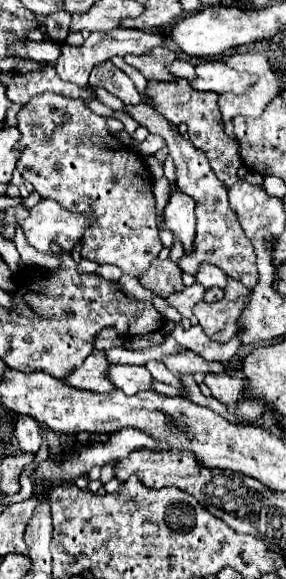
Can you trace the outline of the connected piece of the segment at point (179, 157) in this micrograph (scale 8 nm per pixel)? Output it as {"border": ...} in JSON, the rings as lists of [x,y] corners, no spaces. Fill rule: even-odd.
{"border":[[[144,103],[128,105],[128,107],[124,107],[124,111],[128,111],[128,115],[132,119],[136,119],[140,125],[146,125],[146,129],[150,133],[156,133],[166,139],[166,145],[168,145],[170,155],[176,165],[176,185],[180,191],[184,191],[186,195],[190,195],[196,201],[198,225],[196,225],[194,247],[192,247],[192,251],[184,251],[184,257],[180,257],[176,265],[184,273],[196,275],[204,263],[212,263],[252,291],[258,281],[254,243],[250,239],[246,239],[244,229],[240,227],[240,221],[236,219],[236,213],[232,211],[232,207],[228,203],[228,191],[226,191],[224,183],[220,183],[220,179],[216,179],[216,175],[208,163],[208,157],[202,151],[198,151],[196,147],[192,147],[192,141],[184,139],[182,135],[174,135],[170,123],[162,115],[158,115],[154,109],[150,109],[148,105],[144,105]]]}

